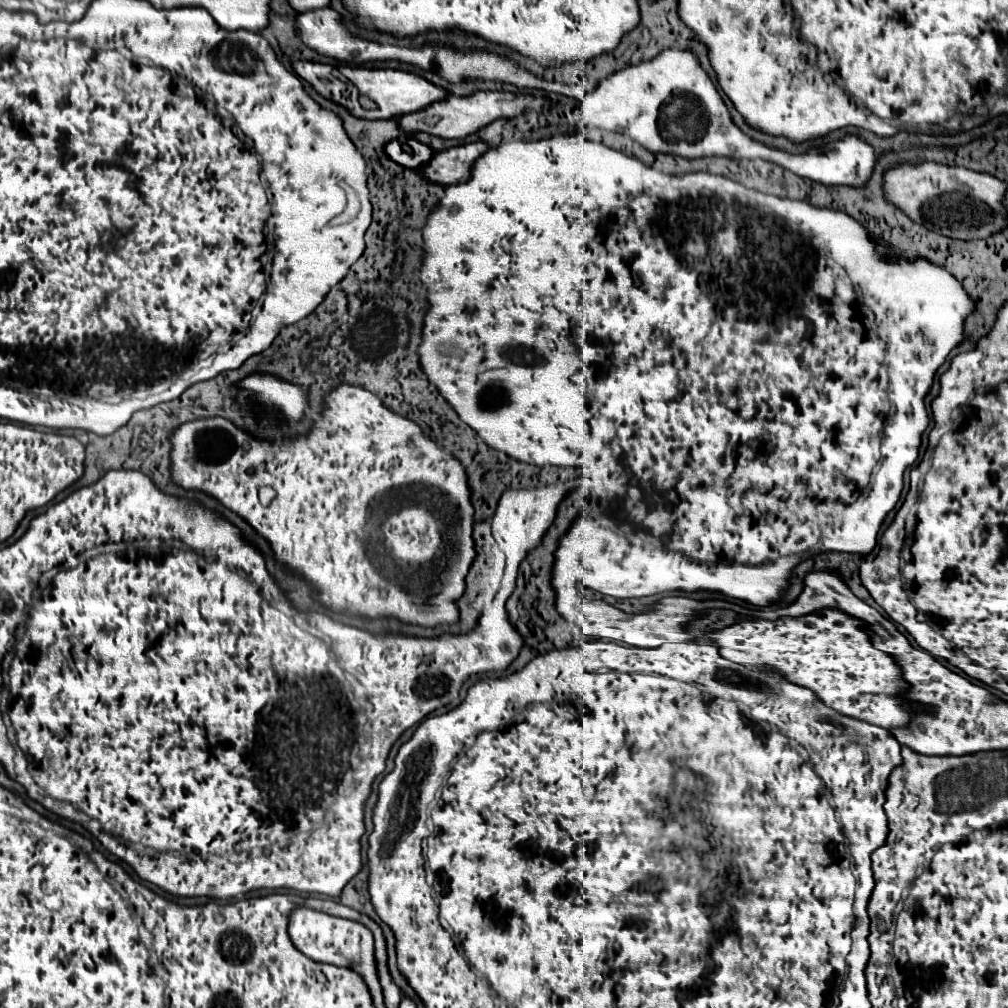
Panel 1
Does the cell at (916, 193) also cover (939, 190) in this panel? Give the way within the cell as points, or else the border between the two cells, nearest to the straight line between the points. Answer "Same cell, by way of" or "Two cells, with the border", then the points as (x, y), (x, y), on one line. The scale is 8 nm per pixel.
Same cell, by way of (927, 188)

